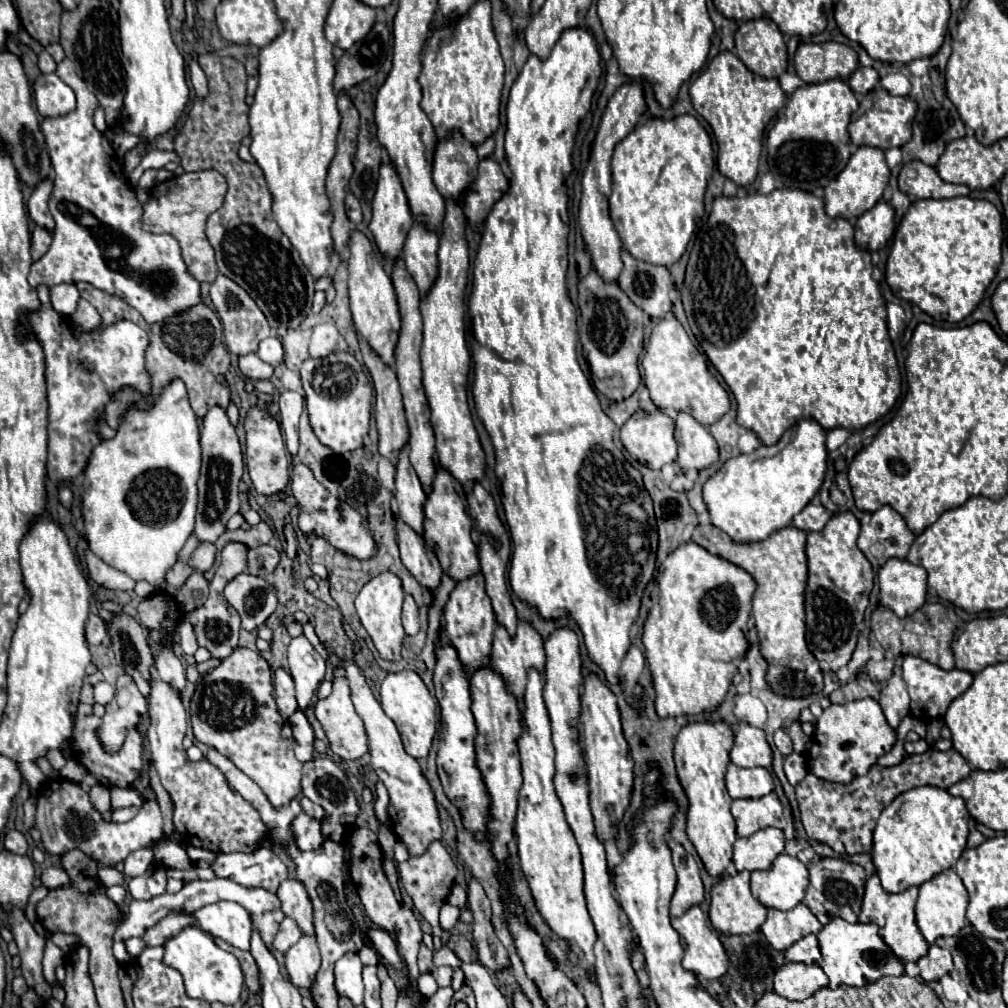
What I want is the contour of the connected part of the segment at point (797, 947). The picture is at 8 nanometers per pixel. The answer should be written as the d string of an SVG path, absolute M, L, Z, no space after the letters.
M816 935L802 937L784 955L786 955L786 961L800 961L800 963L806 963L806 965L812 965L812 963L820 963L822 961Z

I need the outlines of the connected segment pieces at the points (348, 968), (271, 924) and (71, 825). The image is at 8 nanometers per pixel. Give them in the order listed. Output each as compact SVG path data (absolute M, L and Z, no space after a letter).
M344 953L336 965L334 965L334 987L338 995L348 997L354 1007L362 1005L362 995L364 995L364 983L362 983L362 961L358 953Z
M266 911L262 915L252 915L252 913L250 915L253 926L258 929L264 943L266 943L266 947L272 950L272 943L280 925L280 921L276 921L274 911Z
M68 779L50 781L40 791L36 809L36 827L42 833L42 845L48 853L54 855L64 855L70 849L82 849L100 865L114 867L116 863L122 863L132 851L148 845L152 847L158 839L164 837L162 813L156 801L144 801L136 817L128 823L106 823L92 807L88 793L82 791L78 783Z

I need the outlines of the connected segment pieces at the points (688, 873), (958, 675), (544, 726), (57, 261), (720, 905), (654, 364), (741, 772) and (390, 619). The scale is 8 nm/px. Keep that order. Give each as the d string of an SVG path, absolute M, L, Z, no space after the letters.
M670 843L670 849L678 873L676 891L670 903L670 917L682 917L690 907L704 901L704 885L694 857L688 855L680 843Z
M910 655L904 657L902 675L904 675L904 681L906 681L908 691L910 691L910 697L912 697L910 715L916 717L916 719L920 719L920 721L932 721L932 719L944 717L948 705L958 695L962 695L972 685L972 679L974 679L974 675L968 673L968 671L962 671L962 669L944 671L938 665L932 665L928 661L920 659L920 657L910 657Z
M536 669L528 673L528 685L524 695L524 731L518 739L520 759L522 759L522 789L518 795L518 815L514 823L520 867L530 883L534 901L546 923L566 939L572 953L594 963L592 945L596 941L596 931L586 909L584 899L584 873L580 863L580 849L566 823L564 809L554 791L554 745L550 733L550 719L542 699L542 675Z
M64 59L58 65L56 75L66 85L72 87L72 91L76 93L78 105L72 113L68 113L64 117L54 117L54 119L42 121L42 131L46 135L46 145L48 145L52 167L54 167L54 191L52 191L48 205L50 205L50 213L56 221L56 229L54 229L54 239L52 239L48 253L42 259L38 259L36 263L32 263L32 269L28 275L30 285L36 289L38 285L54 287L60 283L86 281L86 283L92 283L94 287L98 287L110 295L120 297L128 305L132 305L136 311L140 311L140 315L146 319L146 323L164 321L168 317L184 313L186 309L190 309L198 303L204 303L204 299L200 295L200 281L196 281L190 275L190 271L182 259L178 241L172 235L166 235L166 233L156 235L156 233L144 231L140 227L142 205L136 199L134 189L130 185L126 185L120 177L116 177L116 173L112 171L114 165L118 165L114 159L114 149L108 143L108 139L104 137L104 133L100 133L92 123L94 109L98 107L96 95L92 91L88 91L86 83L76 75L72 61Z
M740 871L734 877L722 877L720 883L716 883L710 891L712 903L710 903L710 921L716 931L740 935L740 933L754 933L760 929L760 925L766 921L766 907L754 899L750 891L750 873Z
M666 317L652 329L648 347L644 351L642 367L644 367L644 383L650 391L650 397L660 409L686 411L702 425L712 425L728 413L730 409L728 393L708 371L706 357L690 341L688 333L684 331L684 327L676 317Z
M730 763L726 773L726 787L732 799L758 799L772 791L774 781L770 771L764 767L742 769Z
M384 571L378 577L374 577L372 581L368 581L362 591L356 597L356 611L358 617L364 625L364 629L368 631L368 635L372 637L376 649L380 651L380 655L388 661L398 661L400 659L400 649L402 649L402 639L406 637L404 627L400 623L400 611L402 611L402 599L404 599L404 591L402 591L402 583L400 579L390 573Z

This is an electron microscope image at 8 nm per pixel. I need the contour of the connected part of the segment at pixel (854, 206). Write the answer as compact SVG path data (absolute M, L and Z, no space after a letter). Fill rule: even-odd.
M868 145L858 147L858 151L852 153L844 171L826 187L826 195L824 195L826 213L830 217L844 217L844 219L860 217L864 211L868 211L872 205L876 205L882 199L888 179L890 179L890 169L886 165L884 151L878 147L868 147Z

